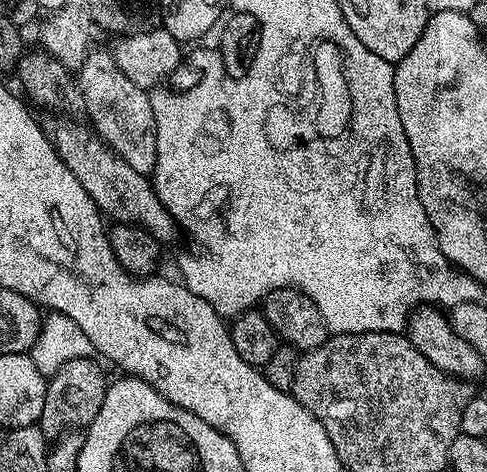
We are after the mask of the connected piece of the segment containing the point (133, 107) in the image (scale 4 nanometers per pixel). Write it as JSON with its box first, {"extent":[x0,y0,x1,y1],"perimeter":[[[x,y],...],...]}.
{"extent":[76,47,156,174],"perimeter":[[[106,47],[105,49],[91,48],[82,68],[77,70],[76,80],[84,99],[85,116],[90,116],[89,124],[98,136],[109,145],[111,151],[120,155],[120,159],[124,159],[124,163],[128,163],[128,167],[132,167],[132,171],[153,174],[156,163],[156,119],[152,115],[150,93],[136,86],[127,75],[124,75],[124,71],[116,65],[111,50]]]}

